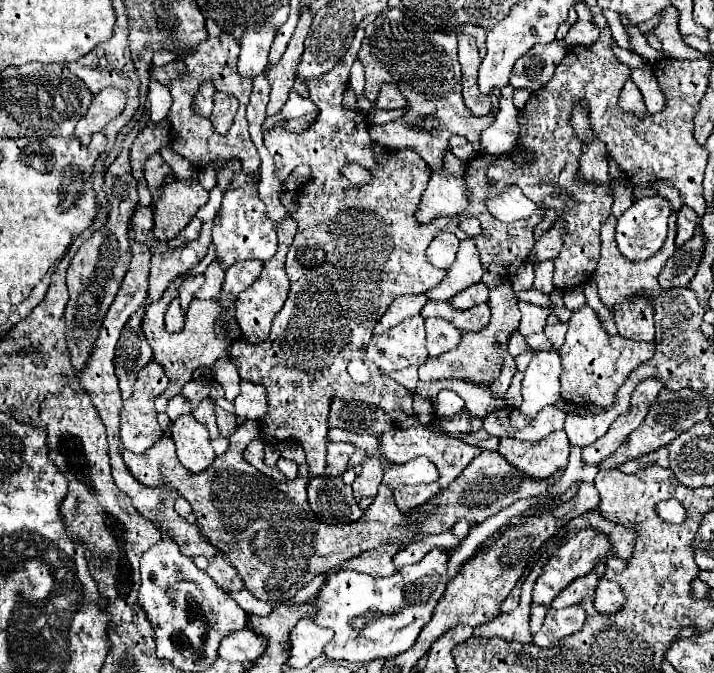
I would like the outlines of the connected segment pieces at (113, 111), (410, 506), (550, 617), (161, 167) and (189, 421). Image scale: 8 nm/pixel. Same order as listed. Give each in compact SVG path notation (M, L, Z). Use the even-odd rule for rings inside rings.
M104 88L104 92L94 94L92 108L88 108L86 116L82 116L80 122L76 124L76 136L84 144L90 144L92 134L104 130L104 126L110 120L122 114L124 106L126 106L126 94L118 88Z
M439 483L421 484L415 486L398 487L393 491L396 506L402 514L412 514L418 506L426 504L440 492Z
M568 606L562 610L550 608L546 614L546 620L542 624L542 630L534 634L534 644L548 648L560 638L566 638L574 632L578 632L584 626L584 608L582 606Z
M156 152L152 154L148 160L146 160L146 166L144 166L144 178L148 182L148 190L152 194L156 194L156 190L160 188L160 184L164 182L166 174L170 172L170 166L164 162L164 158Z
M182 416L172 422L172 439L178 460L190 472L202 472L212 464L214 448L210 446L210 434L194 416Z

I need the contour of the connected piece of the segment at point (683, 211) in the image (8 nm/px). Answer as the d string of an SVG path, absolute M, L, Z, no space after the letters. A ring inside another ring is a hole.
M682 206L678 210L678 234L676 234L676 246L682 246L686 240L690 240L694 236L694 230L696 230L696 224L698 224L698 216L692 208L688 206Z

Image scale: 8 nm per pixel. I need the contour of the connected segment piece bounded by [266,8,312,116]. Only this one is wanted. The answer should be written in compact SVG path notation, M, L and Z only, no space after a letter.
M302 8L296 32L294 32L282 60L276 66L272 66L270 70L266 70L266 76L272 84L270 102L268 102L268 116L274 116L278 110L282 110L284 102L288 100L292 84L296 82L296 66L300 64L300 58L304 52L304 38L308 36L310 24L312 24L310 8Z

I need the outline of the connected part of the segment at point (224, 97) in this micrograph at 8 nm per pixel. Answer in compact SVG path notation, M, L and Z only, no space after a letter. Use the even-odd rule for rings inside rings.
M216 92L214 94L214 116L212 116L212 124L216 128L216 132L224 134L228 132L228 128L232 126L232 120L238 112L238 100L230 94L224 92Z

